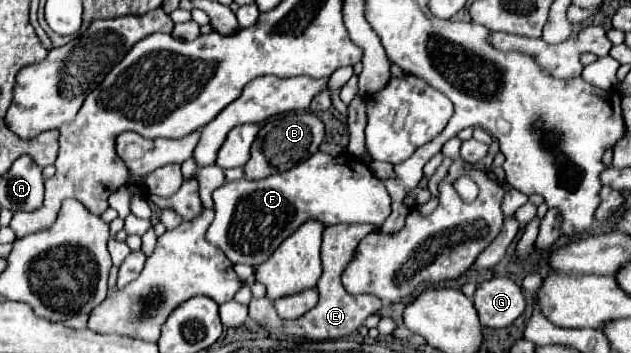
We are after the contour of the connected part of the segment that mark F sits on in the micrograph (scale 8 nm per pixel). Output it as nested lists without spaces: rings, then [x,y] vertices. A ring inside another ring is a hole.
[[[315,153],[307,161],[295,165],[289,171],[275,173],[261,181],[249,181],[245,177],[223,183],[213,193],[213,207],[215,219],[207,229],[207,241],[217,245],[231,263],[247,263],[251,267],[261,265],[271,253],[305,221],[315,219],[323,225],[337,225],[337,223],[384,223],[391,213],[391,197],[381,179],[377,179],[371,169],[353,155],[353,165],[343,159],[335,159],[329,153]]]

